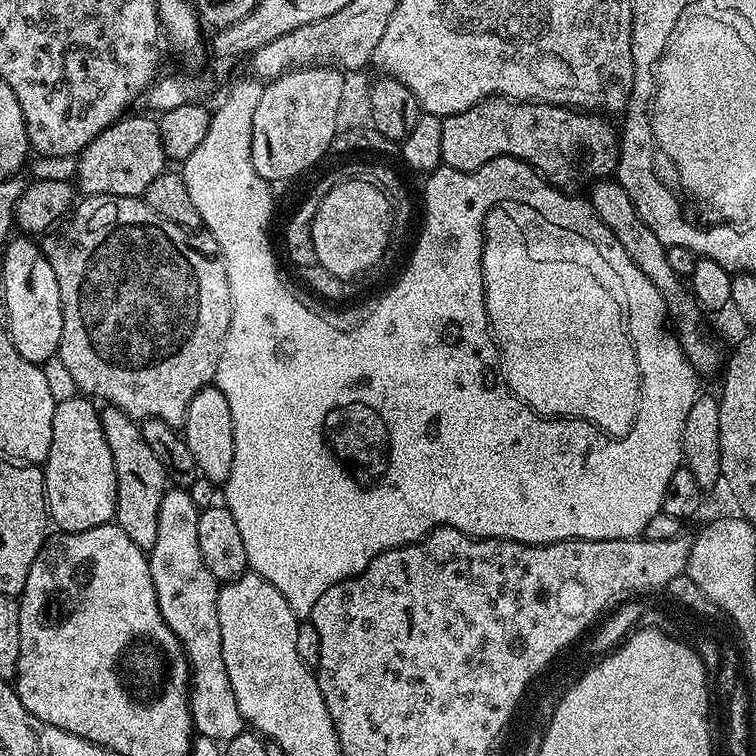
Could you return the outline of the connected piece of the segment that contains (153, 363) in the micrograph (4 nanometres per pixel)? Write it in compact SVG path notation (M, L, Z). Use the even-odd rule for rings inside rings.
M84 196L70 214L64 216L43 237L42 247L51 269L54 270L54 278L58 278L58 294L62 298L62 342L58 360L64 363L69 378L80 387L77 389L83 395L97 401L104 400L100 402L122 410L137 422L151 418L166 422L171 428L183 429L186 410L194 394L209 387L216 379L218 358L222 358L222 346L230 330L232 313L230 282L226 278L226 266L218 242L210 234L199 236L200 234L199 231L183 228L162 218L143 199L134 196Z

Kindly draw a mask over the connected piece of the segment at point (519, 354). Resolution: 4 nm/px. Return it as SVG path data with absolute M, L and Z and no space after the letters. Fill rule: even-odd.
M503 200L488 212L484 219L484 249L482 250L482 278L484 279L484 305L488 322L499 347L504 381L508 388L524 404L549 418L584 420L613 438L624 436L634 426L640 405L640 367L636 361L636 345L628 333L627 292L622 286L614 266L586 238L574 234L574 230L562 230L560 224L542 218L538 210L513 200Z

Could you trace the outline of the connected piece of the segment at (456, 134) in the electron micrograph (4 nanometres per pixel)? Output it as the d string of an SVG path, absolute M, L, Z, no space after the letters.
M483 100L470 110L443 117L442 164L459 172L473 172L494 158L509 156L535 168L556 188L584 190L597 180L609 179L620 162L618 132L608 120L600 114L557 104Z

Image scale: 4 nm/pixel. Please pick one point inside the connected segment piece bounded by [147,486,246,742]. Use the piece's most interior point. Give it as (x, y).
(187, 593)

